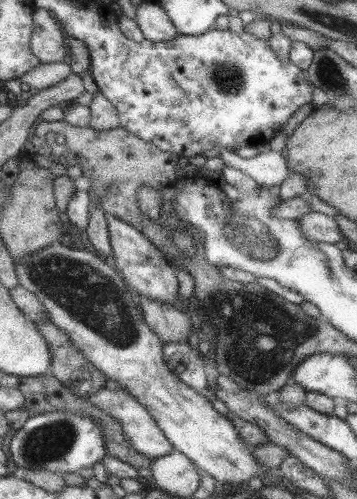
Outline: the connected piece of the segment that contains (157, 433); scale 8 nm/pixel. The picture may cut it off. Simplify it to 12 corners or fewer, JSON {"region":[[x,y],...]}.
{"region":[[106,387],[87,400],[151,460],[175,448],[145,405]]}

